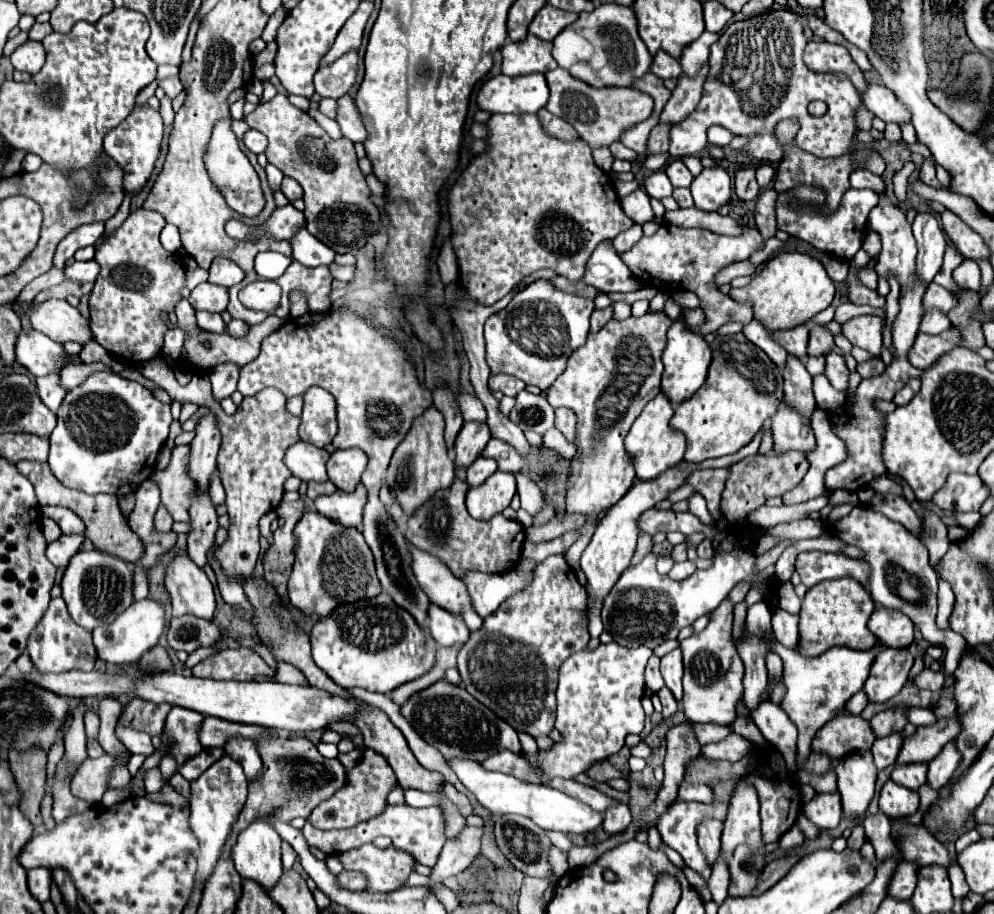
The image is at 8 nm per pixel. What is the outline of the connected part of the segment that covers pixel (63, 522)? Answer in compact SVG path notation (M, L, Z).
M43 506L41 508L43 518L51 518L59 524L63 534L85 534L85 524L79 520L79 516L67 508L61 506Z

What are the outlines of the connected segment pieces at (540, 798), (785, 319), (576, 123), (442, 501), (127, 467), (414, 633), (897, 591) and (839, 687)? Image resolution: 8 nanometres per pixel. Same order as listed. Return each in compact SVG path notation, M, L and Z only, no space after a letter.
M453 758L453 760L447 760L447 764L457 774L457 778L463 782L463 786L491 814L521 814L521 816L531 818L541 828L559 830L563 834L587 834L587 832L593 832L603 822L603 816L599 812L595 812L593 808L587 808L587 804L583 804L555 788L529 784L529 782L523 782L523 780L503 774L503 772L485 770L477 760L471 760L471 758Z
M783 250L767 260L761 272L753 276L753 280L745 288L733 288L729 296L737 302L753 302L755 318L763 322L769 330L781 330L805 324L817 312L825 310L835 296L835 286L819 260L811 258L809 254L799 254L795 250Z
M555 68L545 74L551 96L547 102L547 110L563 120L567 120L579 136L591 146L611 146L619 140L621 132L629 126L643 122L653 112L653 100L649 94L631 90L631 88L591 88L587 82L573 78L567 70Z
M455 478L449 488L443 488L421 504L407 520L405 538L419 550L429 552L443 560L447 568L457 576L465 578L467 570L503 574L519 564L523 550L523 528L515 520L507 520L503 514L495 514L491 520L475 520L465 508L467 482Z
M97 370L89 374L81 386L69 390L65 396L65 404L61 404L61 408L57 410L57 426L49 438L49 468L53 476L69 488L77 488L87 494L107 492L123 498L125 494L135 492L137 486L155 470L155 458L169 436L171 422L173 418L169 406L159 402L145 386L127 380L111 370Z
M385 592L367 598L367 600L357 600L351 604L341 604L331 612L329 616L321 618L313 630L311 630L311 648L313 648L313 660L315 664L331 678L335 680L341 688L351 688L351 686L361 686L369 692L391 692L397 686L411 682L425 672L429 672L435 664L435 640L427 638L413 616L399 608Z
M855 506L851 514L843 516L841 520L831 522L833 534L843 540L845 544L853 544L863 552L863 562L869 566L869 590L877 604L883 604L885 608L901 610L905 612L913 624L921 630L923 638L931 644L945 644L947 656L943 670L947 676L953 676L953 672L959 666L959 660L967 648L967 642L963 636L955 634L953 630L939 632L935 626L937 616L937 576L933 568L929 566L929 554L925 544L913 536L903 524L889 520L881 512L875 512L871 506Z
M757 602L747 610L747 620L745 620L745 628L751 636L761 638L767 648L771 648L771 652L777 652L783 660L783 678L785 678L785 688L787 694L783 698L783 710L787 712L787 716L797 724L799 730L799 742L797 742L797 764L805 764L805 760L809 758L809 748L811 748L811 738L815 736L815 732L827 722L831 720L841 706L863 688L871 664L875 662L875 656L881 652L883 644L877 644L871 650L853 650L853 648L831 648L819 656L803 656L795 650L783 648L783 644L777 642L777 638L773 636L771 630L771 608L767 608L767 604Z

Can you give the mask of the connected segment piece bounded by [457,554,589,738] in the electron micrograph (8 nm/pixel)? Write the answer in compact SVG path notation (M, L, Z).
M561 554L545 558L537 564L531 586L507 598L497 612L485 618L483 628L471 634L469 642L459 650L459 674L465 690L517 732L525 732L533 738L549 736L555 728L555 688L559 666L589 642L589 632L583 626L585 604L587 592L577 582L575 570L565 562L565 558Z

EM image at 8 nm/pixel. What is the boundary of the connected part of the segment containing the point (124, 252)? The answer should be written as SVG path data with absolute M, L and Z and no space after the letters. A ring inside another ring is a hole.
M137 210L95 252L101 272L89 298L91 330L95 340L111 356L127 364L151 360L161 352L163 334L167 332L161 312L171 314L175 310L175 304L181 300L181 288L185 286L183 256L167 252L159 242L163 226L165 220L159 212Z

